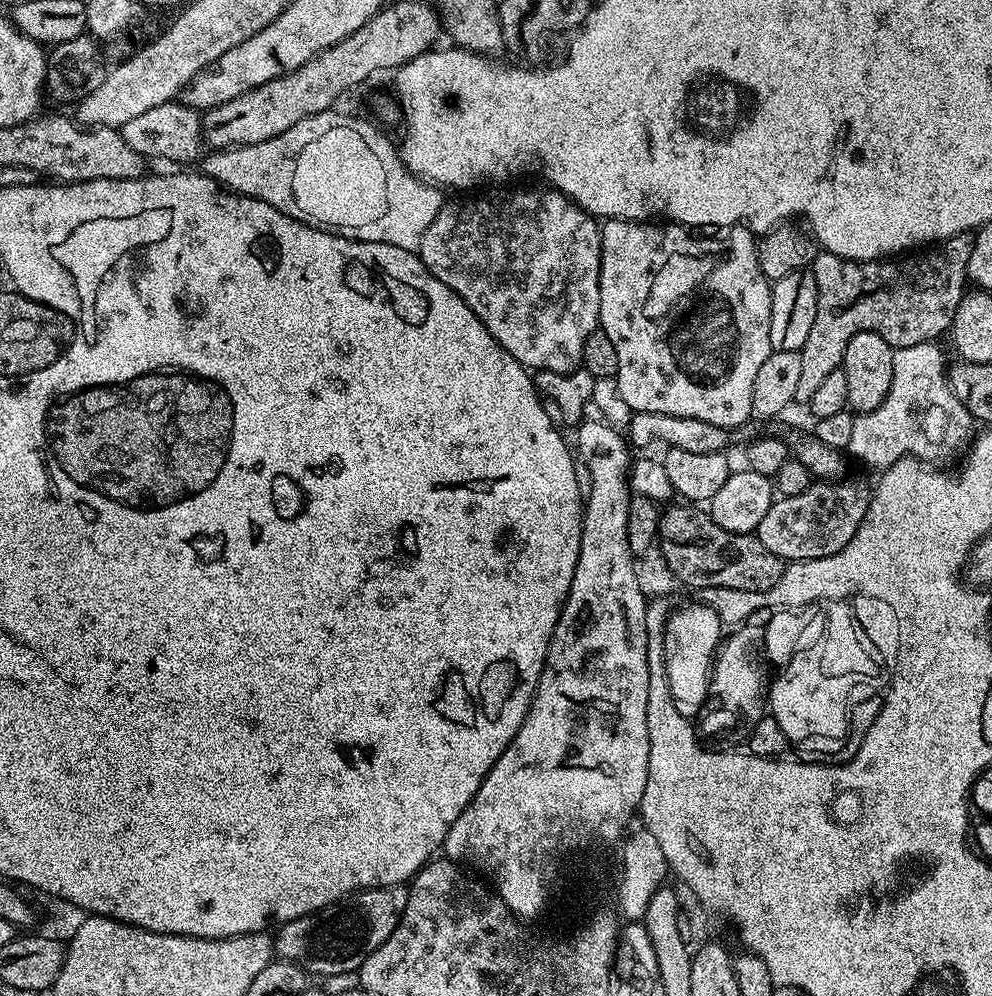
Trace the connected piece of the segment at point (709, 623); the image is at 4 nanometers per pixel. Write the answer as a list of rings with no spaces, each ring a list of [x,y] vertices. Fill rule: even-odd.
[[[707,603],[688,604],[671,613],[667,624],[664,625],[664,665],[666,666],[667,684],[670,686],[670,698],[674,698],[674,706],[678,714],[689,718],[696,718],[705,711],[704,703],[710,700],[710,677],[712,674],[712,662],[722,639],[722,621],[720,615]]]

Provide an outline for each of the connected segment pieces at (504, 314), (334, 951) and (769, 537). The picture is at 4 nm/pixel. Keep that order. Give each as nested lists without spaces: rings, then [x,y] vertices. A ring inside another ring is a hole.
[[[551,186],[544,188],[520,188],[517,192],[508,192],[505,196],[480,196],[477,200],[449,199],[440,207],[434,222],[430,222],[430,230],[422,234],[422,242],[418,249],[420,261],[427,266],[430,274],[438,278],[438,282],[446,282],[450,290],[454,290],[478,314],[482,326],[490,330],[490,334],[519,364],[529,370],[572,372],[582,364],[582,346],[586,346],[586,338],[597,331],[600,322],[600,230],[597,217],[579,208],[575,202]]]
[[[395,884],[389,888],[365,888],[363,892],[353,892],[352,895],[344,897],[335,906],[325,908],[323,912],[314,912],[310,916],[294,918],[290,922],[279,925],[274,932],[274,952],[279,959],[294,962],[305,972],[315,974],[320,978],[330,974],[342,974],[343,972],[357,971],[390,934],[398,926],[402,914],[406,910],[408,901],[408,888],[403,884]]]
[[[841,478],[835,482],[813,482],[809,488],[802,490],[802,494],[776,498],[772,501],[766,516],[759,522],[754,535],[760,539],[762,546],[766,546],[766,550],[770,550],[770,554],[774,554],[779,560],[785,562],[807,562],[826,558],[830,554],[838,554],[838,550],[842,550],[842,546],[846,546],[846,542],[854,538],[862,518],[866,518],[870,499],[870,484],[868,488],[864,480],[848,479]]]

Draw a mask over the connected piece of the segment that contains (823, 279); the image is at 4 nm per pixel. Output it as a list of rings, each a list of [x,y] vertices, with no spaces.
[[[959,232],[949,240],[941,240],[935,245],[936,252],[924,250],[913,260],[908,258],[885,258],[882,260],[847,260],[838,254],[817,251],[815,260],[810,265],[810,271],[817,283],[817,314],[814,326],[807,335],[805,344],[800,348],[802,370],[798,373],[798,390],[796,400],[806,402],[814,398],[814,390],[826,379],[830,370],[841,367],[844,362],[846,342],[859,332],[873,332],[882,338],[895,350],[906,346],[916,346],[928,341],[939,341],[939,336],[949,331],[954,318],[954,310],[958,310],[960,298],[966,288],[966,273],[970,262],[970,250],[974,239],[972,232]]]

